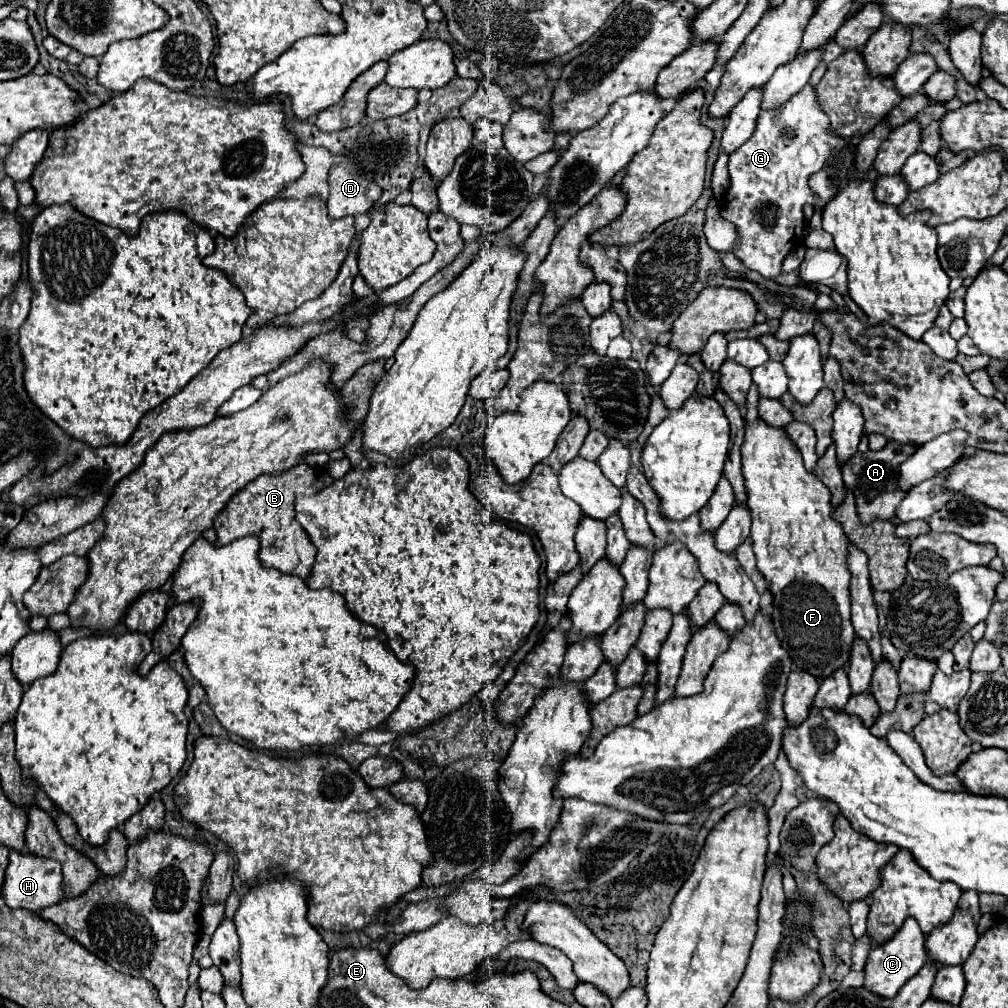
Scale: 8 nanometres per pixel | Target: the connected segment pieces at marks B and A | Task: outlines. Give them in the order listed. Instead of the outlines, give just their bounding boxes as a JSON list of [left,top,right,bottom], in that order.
[[215,462,333,580],[843,440,917,522]]

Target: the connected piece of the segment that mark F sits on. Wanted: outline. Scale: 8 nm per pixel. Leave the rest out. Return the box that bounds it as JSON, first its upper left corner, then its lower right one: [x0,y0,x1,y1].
[741,386,883,678]

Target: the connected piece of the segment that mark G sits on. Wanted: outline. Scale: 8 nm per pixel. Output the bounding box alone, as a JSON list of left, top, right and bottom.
[721,84,845,278]

